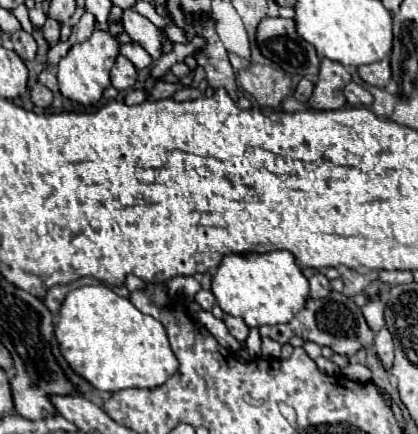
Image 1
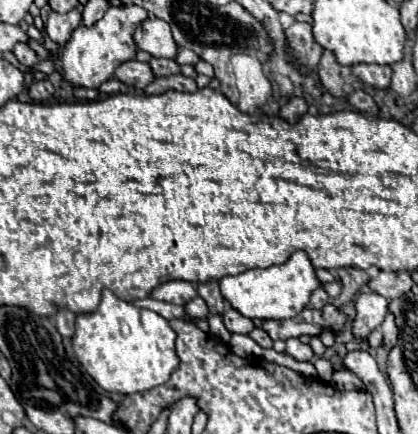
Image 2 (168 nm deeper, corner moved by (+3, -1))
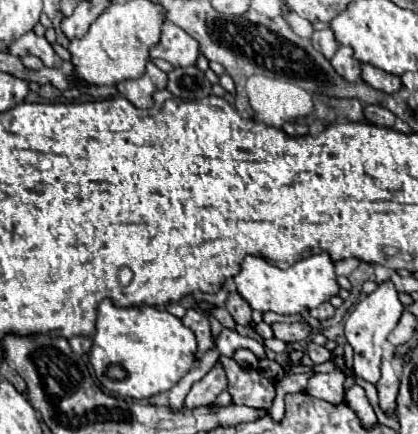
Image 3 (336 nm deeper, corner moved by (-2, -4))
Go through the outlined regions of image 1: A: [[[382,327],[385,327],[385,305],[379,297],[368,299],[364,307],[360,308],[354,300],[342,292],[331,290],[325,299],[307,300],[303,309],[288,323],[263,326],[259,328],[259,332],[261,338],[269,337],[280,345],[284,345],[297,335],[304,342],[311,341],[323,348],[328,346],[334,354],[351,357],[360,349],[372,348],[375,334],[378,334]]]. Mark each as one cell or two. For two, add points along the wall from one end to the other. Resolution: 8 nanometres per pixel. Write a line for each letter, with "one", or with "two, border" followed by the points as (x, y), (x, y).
A: two, border (361, 308), (365, 323), (375, 333)

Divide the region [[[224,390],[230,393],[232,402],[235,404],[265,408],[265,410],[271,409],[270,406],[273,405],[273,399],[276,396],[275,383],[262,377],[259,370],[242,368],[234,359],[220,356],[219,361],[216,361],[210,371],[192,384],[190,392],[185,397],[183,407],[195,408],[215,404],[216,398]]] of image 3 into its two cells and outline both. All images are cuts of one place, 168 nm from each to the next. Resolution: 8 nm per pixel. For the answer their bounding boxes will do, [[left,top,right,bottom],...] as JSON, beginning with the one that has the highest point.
[[220,356,276,410],[183,360,228,408]]

